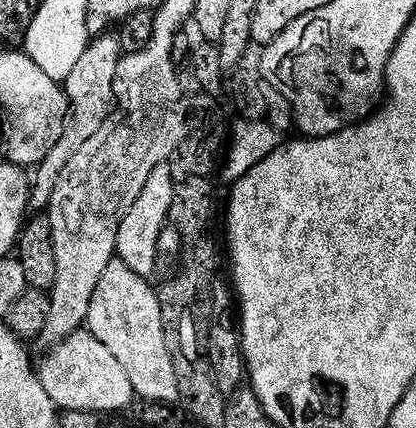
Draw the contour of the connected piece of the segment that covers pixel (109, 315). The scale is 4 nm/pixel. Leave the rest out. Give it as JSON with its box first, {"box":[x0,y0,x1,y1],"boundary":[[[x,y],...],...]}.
{"box":[87,259,179,403],"boundary":[[[114,259],[103,271],[99,287],[95,287],[87,329],[119,359],[123,371],[127,371],[127,379],[131,379],[134,394],[140,400],[142,397],[142,402],[173,403],[179,398],[179,379],[175,379],[175,363],[171,363],[171,351],[167,351],[158,290],[149,284],[127,263]]]}

